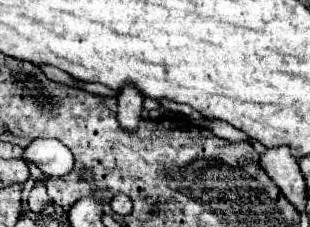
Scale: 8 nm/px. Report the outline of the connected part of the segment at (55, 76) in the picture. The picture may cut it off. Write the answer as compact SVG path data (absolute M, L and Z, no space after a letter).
M42 65L42 69L44 69L44 75L50 77L52 81L56 81L56 83L62 83L62 85L68 85L68 87L80 87L80 85L82 85L80 81L72 79L72 77L70 77L68 73L64 73L62 69L56 69L56 67L50 67L50 65Z

